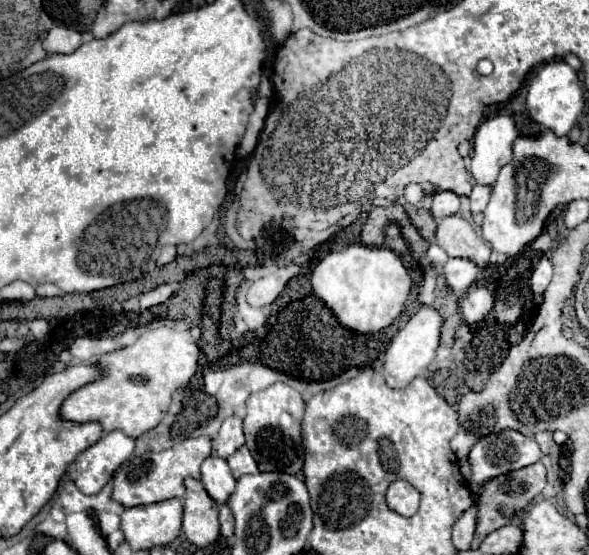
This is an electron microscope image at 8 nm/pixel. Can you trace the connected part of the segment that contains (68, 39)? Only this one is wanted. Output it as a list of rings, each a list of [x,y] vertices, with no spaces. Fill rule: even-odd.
[[[56,25],[48,31],[42,47],[46,53],[74,53],[82,45],[82,37],[78,31]]]

